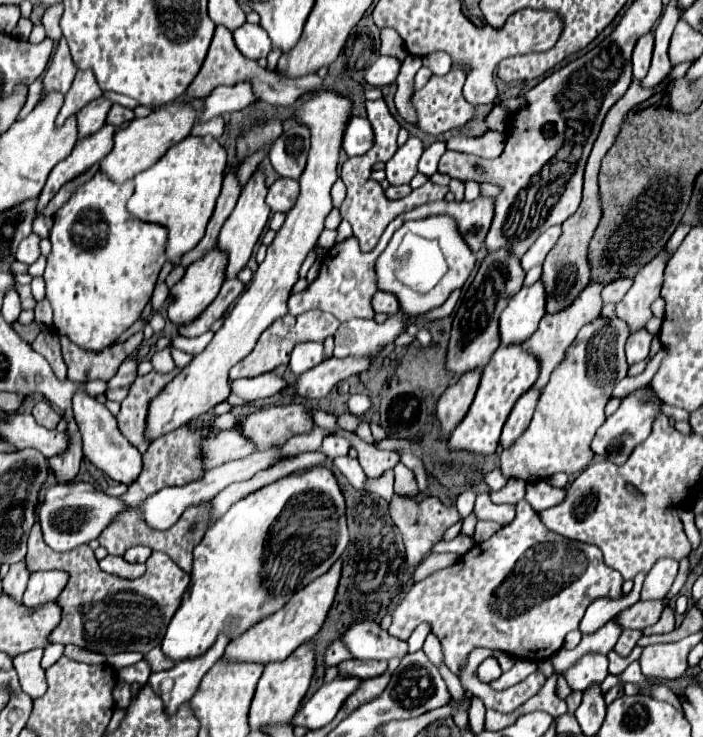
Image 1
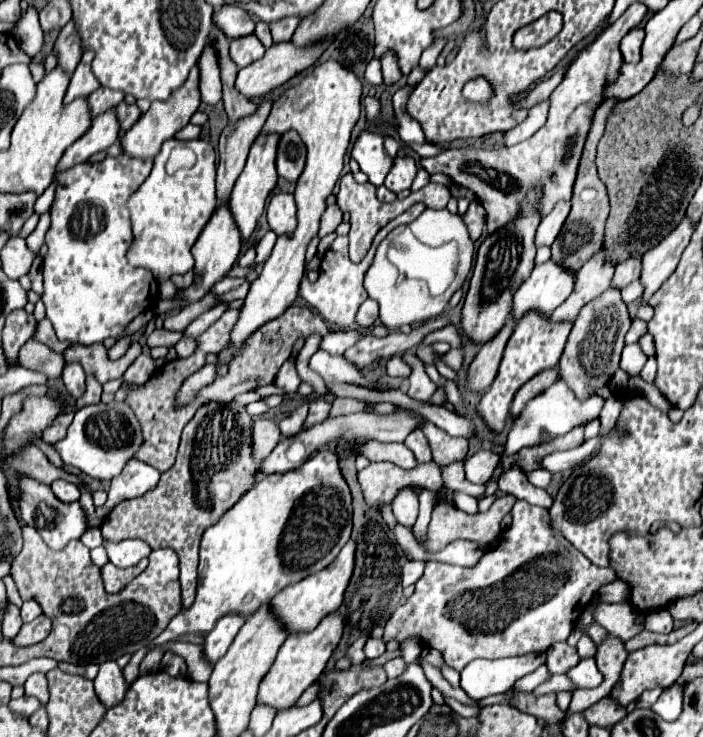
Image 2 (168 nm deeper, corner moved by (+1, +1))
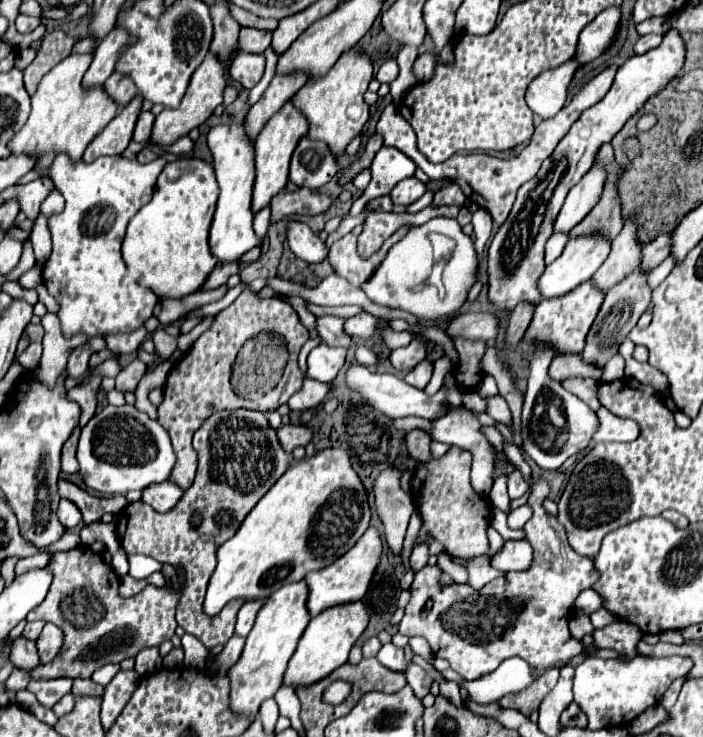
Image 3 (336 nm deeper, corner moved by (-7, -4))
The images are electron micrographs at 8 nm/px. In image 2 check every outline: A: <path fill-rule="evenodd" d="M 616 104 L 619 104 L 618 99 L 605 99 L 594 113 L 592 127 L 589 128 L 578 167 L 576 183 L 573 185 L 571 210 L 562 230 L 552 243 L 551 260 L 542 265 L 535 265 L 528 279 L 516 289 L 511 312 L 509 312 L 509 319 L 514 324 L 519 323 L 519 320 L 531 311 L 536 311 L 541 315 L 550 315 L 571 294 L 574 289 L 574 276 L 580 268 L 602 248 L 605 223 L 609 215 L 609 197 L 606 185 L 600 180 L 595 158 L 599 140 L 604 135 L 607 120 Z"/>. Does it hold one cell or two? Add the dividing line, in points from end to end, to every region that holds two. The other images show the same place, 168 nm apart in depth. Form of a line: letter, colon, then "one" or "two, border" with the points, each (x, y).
A: two, border (550, 260), (561, 265), (573, 276)

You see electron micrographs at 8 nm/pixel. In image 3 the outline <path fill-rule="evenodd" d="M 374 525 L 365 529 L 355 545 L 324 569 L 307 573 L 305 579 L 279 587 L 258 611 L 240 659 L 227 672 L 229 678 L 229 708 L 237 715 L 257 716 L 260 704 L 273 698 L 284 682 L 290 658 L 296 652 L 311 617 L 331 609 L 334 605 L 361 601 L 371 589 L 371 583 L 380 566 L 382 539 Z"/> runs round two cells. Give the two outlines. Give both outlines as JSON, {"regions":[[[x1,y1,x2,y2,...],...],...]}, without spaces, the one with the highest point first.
{"regions":[[[370,525,347,553,337,557,324,569,306,574,305,580,309,589,307,607,311,617,323,613,325,609,331,609,334,605,363,600,368,590,371,589,376,570,380,566,383,550,380,537,379,529]],[[305,579,279,587,264,602,258,611,240,659,227,672,229,678,229,708,237,715,257,716,260,704,273,698,284,682,284,675,290,658,296,652,308,622,309,589]]]}

